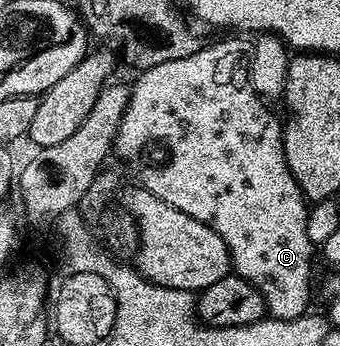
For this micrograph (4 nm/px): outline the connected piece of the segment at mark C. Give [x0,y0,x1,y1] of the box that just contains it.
[113,36,311,320]

